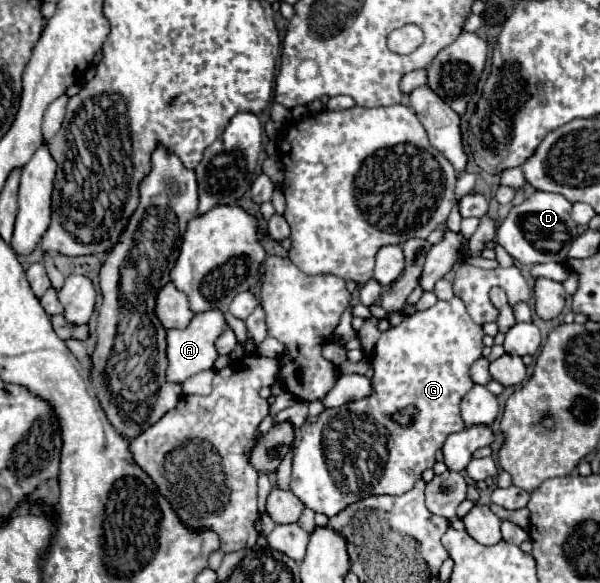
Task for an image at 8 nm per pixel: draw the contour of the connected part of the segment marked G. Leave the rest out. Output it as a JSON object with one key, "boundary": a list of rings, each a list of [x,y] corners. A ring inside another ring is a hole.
{"boundary":[[[457,296],[447,302],[437,302],[429,310],[405,316],[399,326],[381,332],[371,358],[375,368],[373,394],[357,402],[347,402],[339,408],[325,408],[315,422],[305,420],[293,454],[291,492],[307,508],[331,518],[349,504],[359,502],[371,494],[405,494],[411,490],[421,474],[427,468],[433,468],[435,456],[443,448],[445,438],[465,428],[459,402],[473,386],[469,368],[483,352],[481,338],[483,328],[469,318],[463,300]],[[391,406],[399,406],[399,410],[415,406],[417,414],[411,426],[397,424],[391,418]]]}

